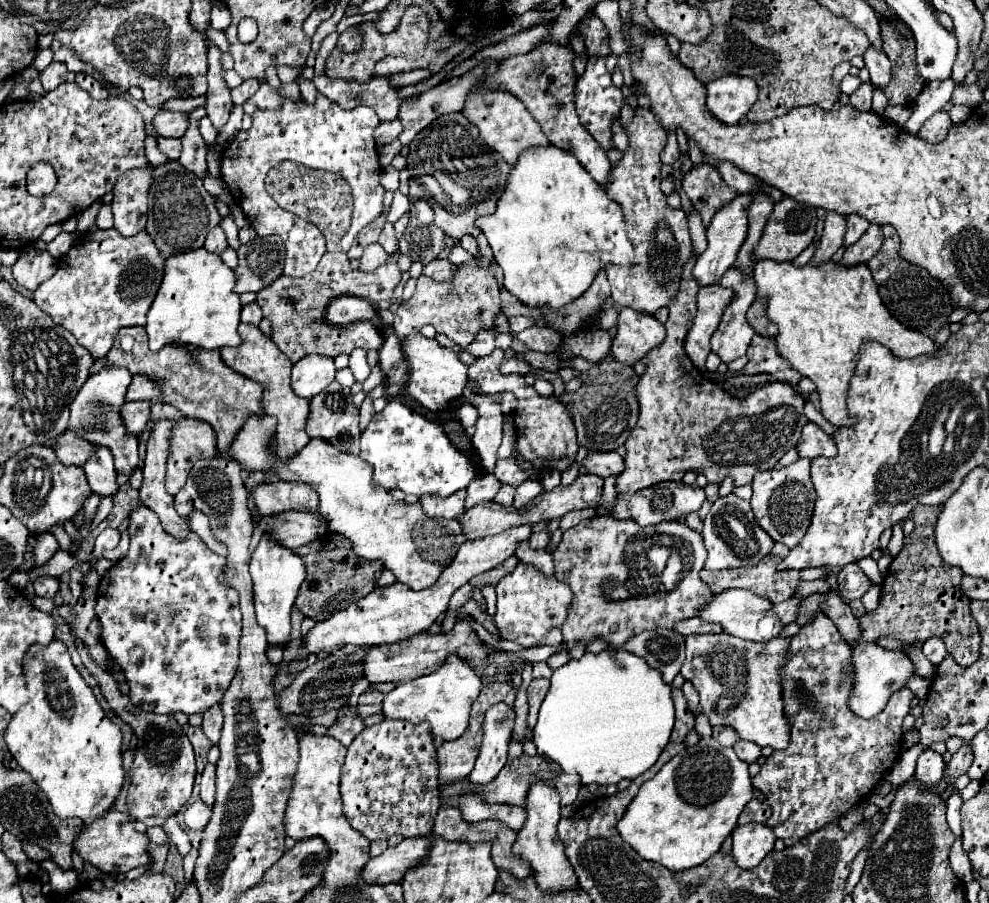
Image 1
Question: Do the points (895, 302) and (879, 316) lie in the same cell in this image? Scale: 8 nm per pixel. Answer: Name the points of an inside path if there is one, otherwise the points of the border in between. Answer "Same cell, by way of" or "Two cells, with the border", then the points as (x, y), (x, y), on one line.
Two cells, with the border (867, 264), (875, 283), (878, 285), (879, 295), (885, 307), (893, 314), (893, 317), (905, 327), (928, 335), (938, 346)

